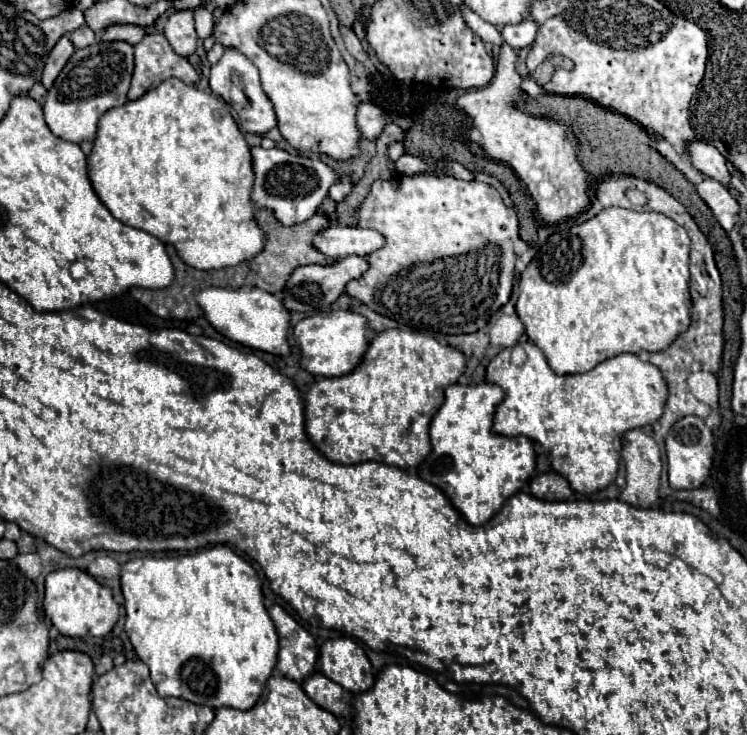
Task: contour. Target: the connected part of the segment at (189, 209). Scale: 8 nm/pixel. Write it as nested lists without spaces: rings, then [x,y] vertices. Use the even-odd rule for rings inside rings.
[[[170,77],[170,79],[162,81],[158,87],[154,87],[148,93],[144,93],[140,99],[126,101],[124,105],[114,107],[114,109],[106,111],[100,117],[98,133],[96,133],[96,139],[94,139],[94,147],[92,147],[92,153],[88,155],[88,177],[90,177],[92,187],[94,187],[96,195],[100,197],[100,201],[108,207],[108,211],[118,221],[122,221],[124,225],[142,229],[142,231],[158,237],[162,243],[174,245],[176,253],[180,255],[180,259],[190,267],[196,267],[196,269],[234,267],[234,265],[238,265],[242,261],[252,259],[264,247],[264,233],[254,221],[254,205],[250,203],[250,189],[252,189],[252,181],[254,181],[252,157],[250,157],[250,149],[248,149],[248,145],[244,141],[244,135],[240,133],[234,117],[230,115],[228,103],[224,99],[218,99],[212,93],[204,93],[204,91],[196,89],[194,85],[184,85],[176,77]]]

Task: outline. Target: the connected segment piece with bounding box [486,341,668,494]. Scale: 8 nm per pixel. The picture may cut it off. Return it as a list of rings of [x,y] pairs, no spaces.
[[[530,341],[517,343],[512,349],[502,349],[486,367],[486,381],[502,387],[506,393],[504,401],[496,407],[492,433],[506,435],[506,437],[524,435],[532,439],[536,455],[548,455],[552,469],[564,475],[570,487],[580,494],[600,491],[616,479],[624,433],[628,429],[654,423],[662,415],[666,395],[668,395],[666,381],[662,379],[658,367],[640,361],[635,354],[622,353],[610,357],[608,361],[602,361],[592,371],[582,375],[556,375],[548,367],[544,353]]]

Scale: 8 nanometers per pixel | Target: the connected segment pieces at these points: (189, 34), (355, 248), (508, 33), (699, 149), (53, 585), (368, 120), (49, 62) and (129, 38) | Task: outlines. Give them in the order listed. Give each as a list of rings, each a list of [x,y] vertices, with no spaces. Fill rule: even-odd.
[[[192,9],[174,11],[168,15],[164,35],[172,45],[174,53],[180,57],[190,57],[196,51],[196,31],[194,31],[194,13]]]
[[[334,223],[334,225],[318,231],[312,239],[312,245],[320,253],[324,253],[332,259],[340,259],[346,255],[366,257],[384,245],[384,237],[374,229],[342,227],[338,223]]]
[[[524,19],[522,23],[516,25],[504,25],[500,33],[512,49],[526,49],[528,45],[532,45],[536,37],[536,23],[532,19]]]
[[[692,141],[690,143],[690,159],[692,165],[702,171],[706,177],[712,177],[726,185],[730,189],[730,171],[726,167],[726,159],[720,155],[720,151],[704,141]]]
[[[60,569],[60,571],[52,571],[46,577],[44,613],[52,621],[52,625],[66,637],[84,637],[84,635],[104,637],[114,629],[120,615],[120,607],[112,599],[112,591],[100,585],[86,571]]]
[[[360,103],[358,113],[356,113],[356,127],[362,135],[362,139],[374,141],[386,125],[386,115],[384,111],[374,105],[374,103]]]
[[[64,35],[60,37],[60,41],[54,45],[54,49],[50,51],[48,59],[46,59],[46,65],[44,65],[44,71],[42,71],[42,85],[48,89],[52,87],[52,83],[56,81],[56,77],[60,75],[62,67],[66,65],[66,61],[70,59],[70,55],[74,53],[74,47],[72,47],[72,41]]]
[[[110,25],[102,31],[102,41],[126,41],[130,45],[140,43],[144,39],[146,29],[140,25]]]

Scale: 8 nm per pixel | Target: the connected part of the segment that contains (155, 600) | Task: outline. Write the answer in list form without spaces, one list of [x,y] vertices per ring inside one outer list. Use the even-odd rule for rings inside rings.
[[[216,544],[207,546],[188,555],[178,555],[178,557],[166,557],[166,555],[148,555],[148,557],[134,557],[122,565],[120,573],[120,583],[122,583],[122,597],[124,597],[124,609],[126,609],[126,635],[130,643],[134,645],[134,651],[138,657],[150,667],[150,677],[152,683],[158,691],[160,697],[182,697],[186,701],[198,703],[198,705],[208,705],[212,709],[218,707],[234,707],[234,709],[250,709],[260,693],[268,677],[272,675],[272,669],[276,665],[276,653],[278,653],[278,633],[268,617],[264,603],[262,603],[262,589],[260,589],[260,579],[254,567],[238,557],[226,544]]]

